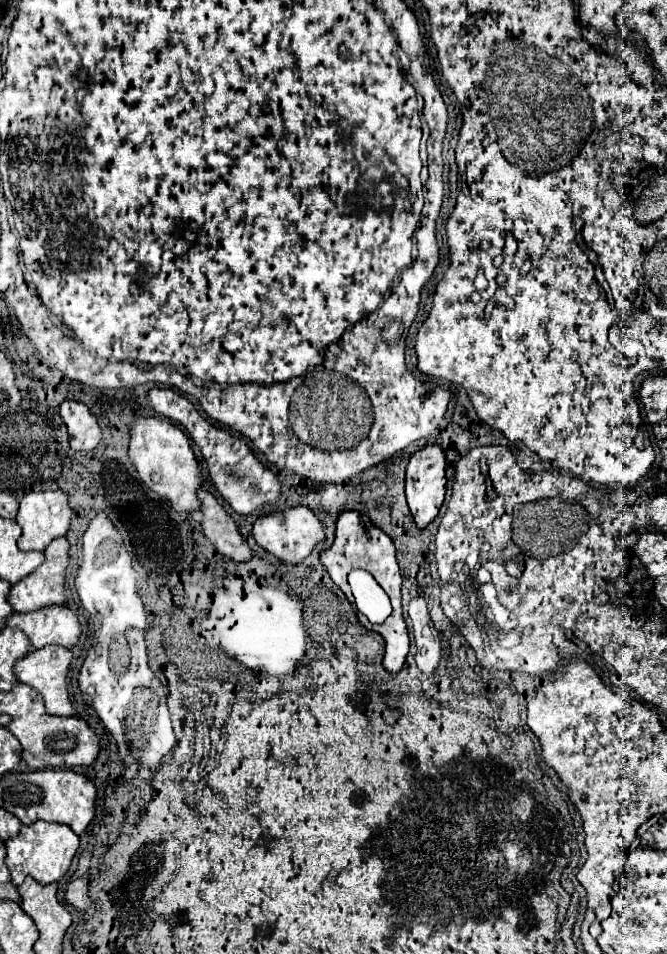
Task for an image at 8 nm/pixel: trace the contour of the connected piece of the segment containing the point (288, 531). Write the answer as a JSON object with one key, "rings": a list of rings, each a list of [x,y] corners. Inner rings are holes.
{"rings":[[[297,506],[297,508],[285,508],[283,512],[277,512],[277,514],[259,516],[257,522],[253,524],[253,538],[255,538],[257,546],[261,546],[269,554],[273,554],[281,564],[297,566],[311,554],[311,550],[319,542],[325,540],[325,532],[321,528],[321,522],[309,508]]]}

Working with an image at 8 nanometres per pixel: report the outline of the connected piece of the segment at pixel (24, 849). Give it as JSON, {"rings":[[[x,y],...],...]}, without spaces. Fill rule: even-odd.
{"rings":[[[39,820],[29,826],[21,826],[19,836],[7,840],[5,846],[7,846],[5,866],[9,868],[11,882],[15,886],[19,886],[25,876],[35,878],[41,884],[51,884],[57,882],[69,870],[71,858],[79,848],[79,836],[65,824],[51,824]]]}

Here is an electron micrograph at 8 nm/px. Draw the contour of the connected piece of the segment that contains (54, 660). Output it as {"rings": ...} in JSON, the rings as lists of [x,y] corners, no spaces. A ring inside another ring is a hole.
{"rings":[[[45,646],[41,650],[31,650],[27,652],[23,658],[19,658],[15,662],[13,674],[19,682],[29,684],[31,688],[35,688],[43,700],[45,700],[45,708],[49,714],[57,714],[57,716],[73,716],[73,708],[69,702],[69,694],[67,694],[67,668],[71,664],[71,650],[63,648],[63,646]]]}

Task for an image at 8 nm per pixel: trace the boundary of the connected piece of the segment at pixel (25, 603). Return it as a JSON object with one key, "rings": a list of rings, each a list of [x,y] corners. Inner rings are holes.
{"rings":[[[55,538],[45,548],[45,562],[11,586],[9,604],[15,612],[31,612],[51,604],[65,604],[65,568],[69,560],[69,542]]]}

